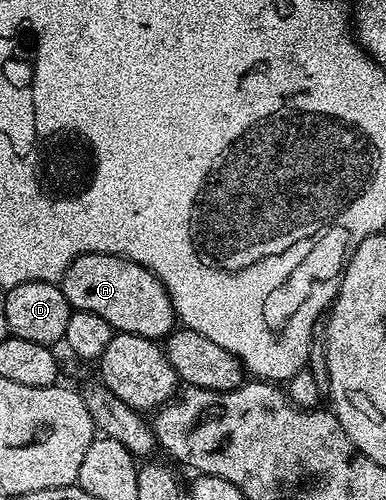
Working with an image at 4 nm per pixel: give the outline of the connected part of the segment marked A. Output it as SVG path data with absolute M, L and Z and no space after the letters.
M80 255L73 259L72 264L64 270L62 280L64 296L68 298L68 304L78 311L98 313L98 317L112 326L113 332L134 333L138 337L163 341L177 326L176 310L172 304L172 298L164 288L164 282L155 273L148 270L141 263L135 263L132 259L124 259L121 255Z

